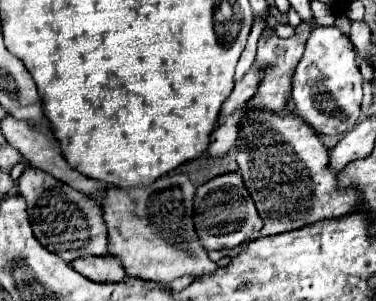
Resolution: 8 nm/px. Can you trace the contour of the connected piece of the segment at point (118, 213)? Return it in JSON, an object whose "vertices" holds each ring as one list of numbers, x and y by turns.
{"vertices":[[169,174,169,176,161,176,153,182,153,186,137,186,137,188,117,188,111,186,107,190,107,198,101,200,101,208,103,208,103,216,107,222,107,230,109,230,109,254,119,256,119,260,123,262,127,276,133,278,141,278,141,280,151,280,151,282,161,282,161,284,169,284,171,280,179,278,179,276,195,276,195,278,203,278,207,274,213,274,219,266,215,262,211,262,207,258,207,250,199,244,197,236,195,236,195,228,193,228,193,194,195,194,195,186,189,182,187,174]]}

